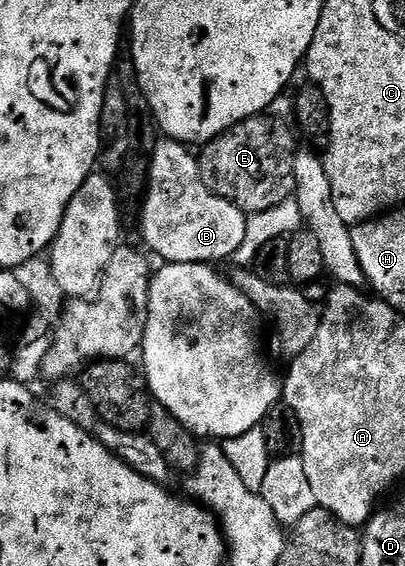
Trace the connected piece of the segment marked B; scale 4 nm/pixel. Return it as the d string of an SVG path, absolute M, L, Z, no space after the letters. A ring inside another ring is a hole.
M162 139L155 144L148 157L148 184L144 189L146 202L142 205L142 237L146 245L163 262L176 263L218 263L231 258L237 247L244 241L247 214L237 209L228 199L217 197L211 189L202 182L198 170L198 158L181 141Z

